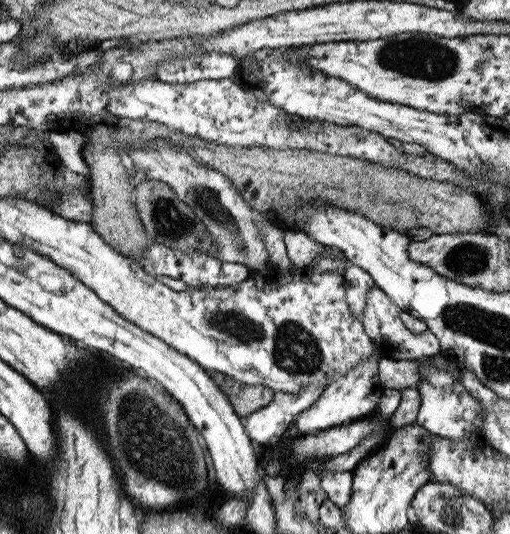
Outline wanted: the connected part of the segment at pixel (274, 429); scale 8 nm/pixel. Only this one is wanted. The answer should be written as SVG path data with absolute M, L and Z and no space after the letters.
M309 384L299 393L276 391L273 401L245 417L244 430L252 441L266 447L277 445L292 427L297 415L313 406L322 395L324 385Z

